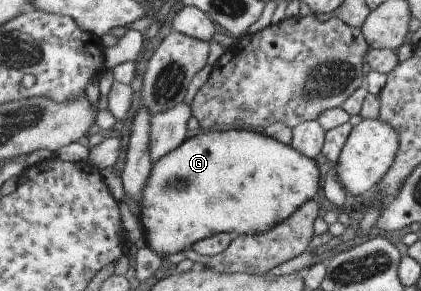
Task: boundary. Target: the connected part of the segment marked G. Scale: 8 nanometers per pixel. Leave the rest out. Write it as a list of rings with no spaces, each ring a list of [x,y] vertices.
[[[245,128],[230,129],[226,130],[226,132],[204,131],[196,136],[184,139],[177,147],[174,147],[170,152],[167,152],[163,157],[160,157],[156,162],[151,164],[150,172],[142,185],[139,198],[140,211],[138,218],[143,228],[143,240],[145,241],[143,246],[150,249],[156,256],[162,259],[165,256],[170,256],[170,254],[176,254],[176,252],[182,253],[186,249],[190,249],[196,241],[213,234],[226,233],[232,236],[239,234],[251,236],[263,233],[269,228],[276,226],[281,220],[288,218],[303,202],[309,201],[316,192],[318,192],[318,168],[315,161],[302,156],[302,154],[296,152],[290,145],[280,144],[273,138],[252,133]]]

